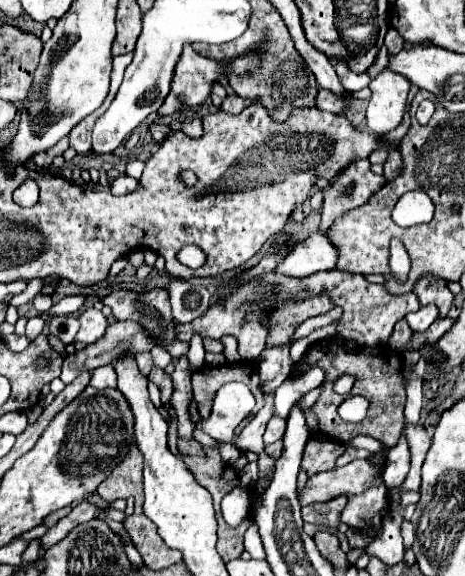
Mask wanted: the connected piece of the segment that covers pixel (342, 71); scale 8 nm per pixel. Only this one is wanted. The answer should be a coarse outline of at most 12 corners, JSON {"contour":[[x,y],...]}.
{"contour":[[335,61],[337,75],[349,93],[367,87],[367,73],[351,73],[347,63]]}

